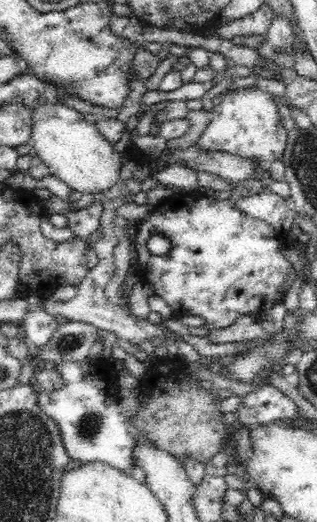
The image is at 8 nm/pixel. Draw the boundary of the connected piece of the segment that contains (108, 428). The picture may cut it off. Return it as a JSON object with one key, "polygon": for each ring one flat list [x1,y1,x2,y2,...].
{"polygon":[[89,356,80,362,62,362,55,366,63,385,55,391,38,391,41,409,56,421,67,455,78,464,103,462,125,472,135,464,135,433,131,421,122,415,118,405,116,374,119,363,112,358]]}

